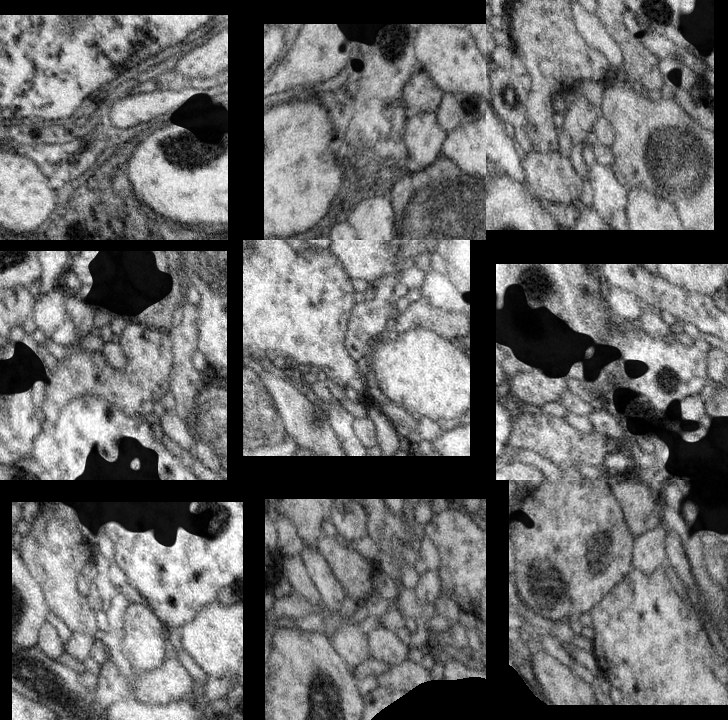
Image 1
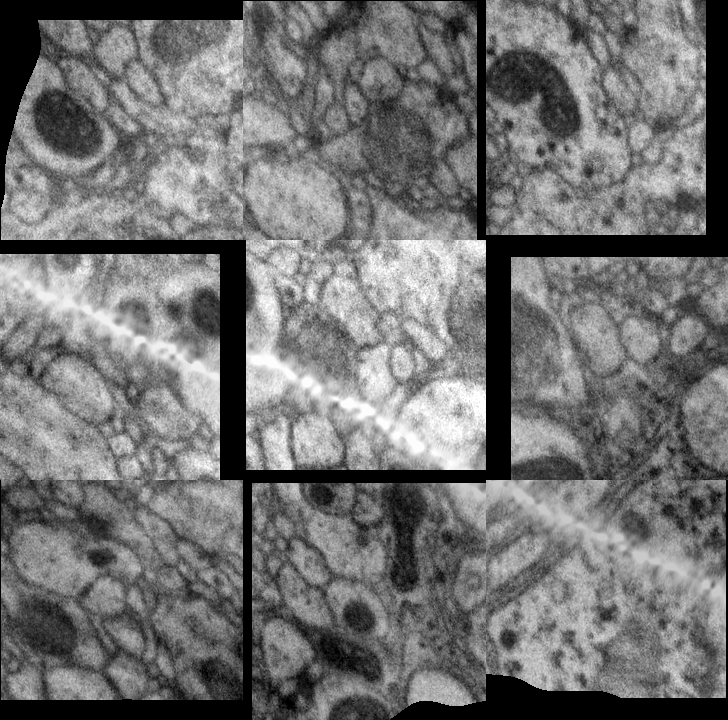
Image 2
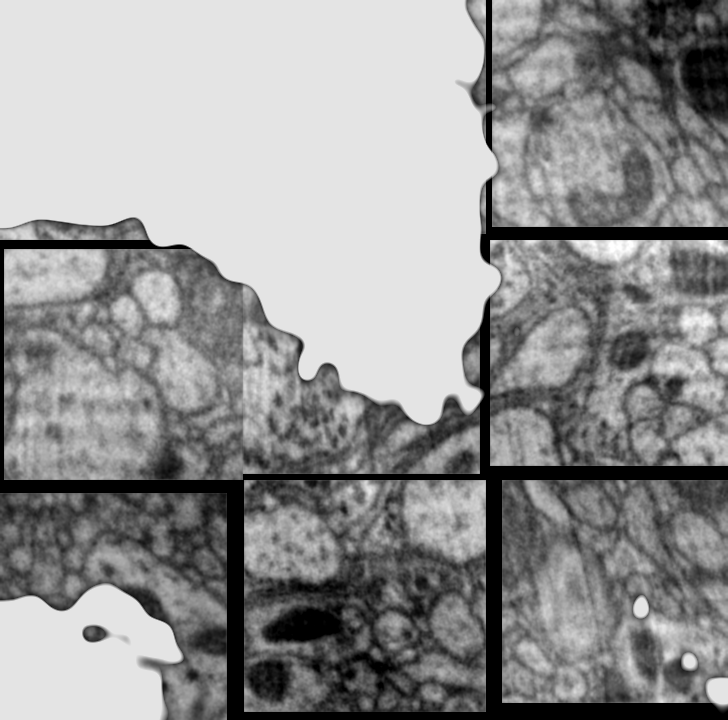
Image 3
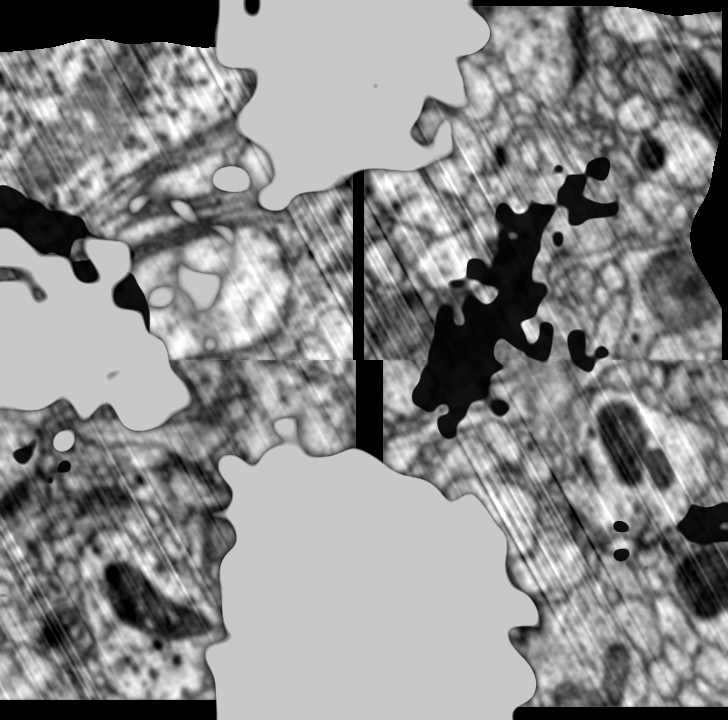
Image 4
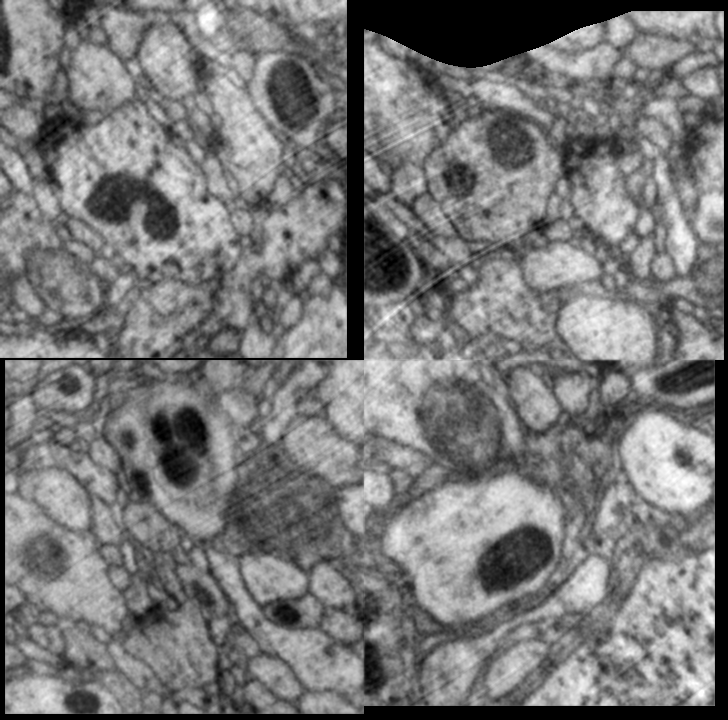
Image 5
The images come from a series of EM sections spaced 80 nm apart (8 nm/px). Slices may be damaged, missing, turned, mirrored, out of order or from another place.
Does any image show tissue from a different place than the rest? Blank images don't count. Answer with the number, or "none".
none

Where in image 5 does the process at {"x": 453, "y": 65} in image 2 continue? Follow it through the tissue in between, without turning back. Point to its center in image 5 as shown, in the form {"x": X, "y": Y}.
{"x": 14, "y": 164}

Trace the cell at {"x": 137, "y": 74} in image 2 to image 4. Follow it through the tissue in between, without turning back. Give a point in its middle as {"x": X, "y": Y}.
{"x": 635, "y": 616}

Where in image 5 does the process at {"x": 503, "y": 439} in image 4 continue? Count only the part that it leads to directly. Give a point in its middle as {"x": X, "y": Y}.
{"x": 243, "y": 409}

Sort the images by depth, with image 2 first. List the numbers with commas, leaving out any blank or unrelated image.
2, 5, 1, 3, 4

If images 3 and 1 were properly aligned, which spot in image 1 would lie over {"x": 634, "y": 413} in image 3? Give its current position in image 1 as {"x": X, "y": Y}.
{"x": 408, "y": 108}

